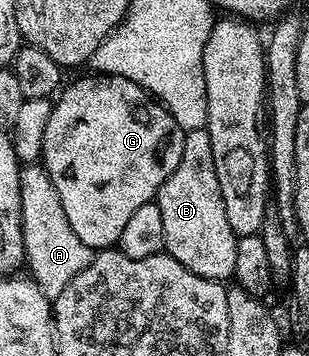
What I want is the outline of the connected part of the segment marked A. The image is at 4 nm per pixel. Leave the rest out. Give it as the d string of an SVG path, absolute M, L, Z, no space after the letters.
M25 163L20 170L22 182L22 238L24 239L24 258L30 278L46 294L46 298L54 301L86 266L90 266L94 249L86 246L78 234L74 234L70 226L70 218L66 218L66 210L62 210L62 198L58 198L58 190L54 190L54 182L50 182L50 174L43 163Z

